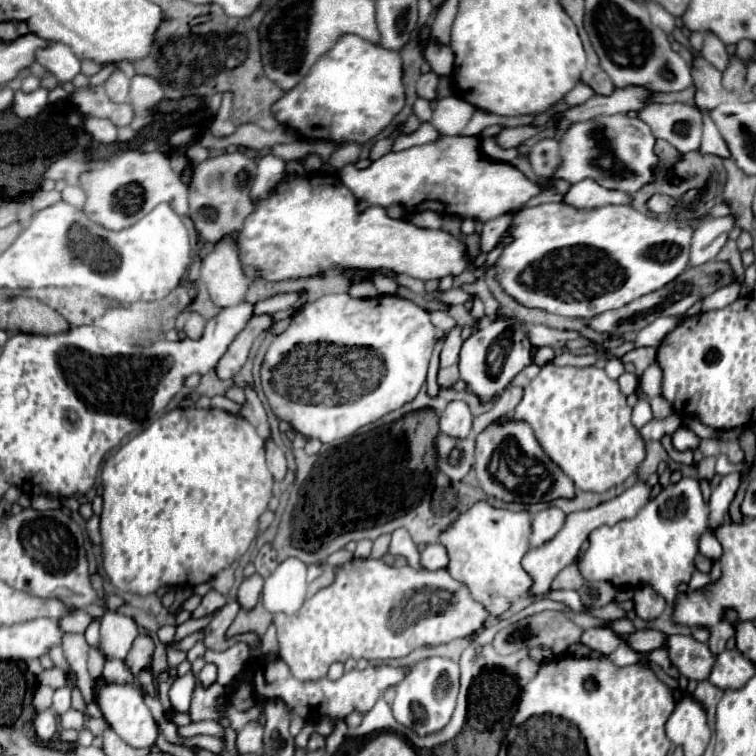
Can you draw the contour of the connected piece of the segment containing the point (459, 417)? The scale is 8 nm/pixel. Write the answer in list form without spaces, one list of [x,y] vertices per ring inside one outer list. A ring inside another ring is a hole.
[[[451,401],[445,407],[445,411],[439,415],[439,431],[449,437],[461,439],[461,437],[469,435],[471,421],[473,421],[473,415],[471,415],[467,403],[465,401]]]

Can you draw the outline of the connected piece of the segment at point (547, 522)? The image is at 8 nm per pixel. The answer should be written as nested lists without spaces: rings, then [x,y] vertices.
[[[557,507],[539,511],[531,521],[531,535],[529,535],[531,547],[539,547],[539,545],[547,543],[549,539],[553,539],[557,535],[557,531],[561,529],[563,521],[565,521],[565,513]]]

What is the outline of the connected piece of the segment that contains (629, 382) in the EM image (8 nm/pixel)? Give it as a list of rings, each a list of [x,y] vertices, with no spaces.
[[[623,373],[623,375],[617,379],[617,383],[619,383],[619,387],[621,387],[621,391],[623,391],[625,395],[631,395],[631,393],[635,391],[637,377],[635,377],[635,373]]]

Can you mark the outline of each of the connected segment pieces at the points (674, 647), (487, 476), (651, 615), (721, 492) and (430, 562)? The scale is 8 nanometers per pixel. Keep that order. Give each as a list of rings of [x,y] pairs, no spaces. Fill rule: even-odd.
[[[685,635],[665,637],[665,649],[669,653],[671,663],[685,675],[687,679],[705,681],[711,673],[711,663],[715,663],[713,653],[705,643],[695,641]]]
[[[491,423],[477,435],[473,469],[485,495],[505,503],[551,503],[559,497],[575,499],[575,483],[545,455],[527,423]]]
[[[643,585],[643,587],[635,589],[633,611],[637,617],[641,617],[645,621],[655,619],[665,611],[665,607],[667,607],[665,599],[659,593],[655,593],[655,589],[651,585]]]
[[[729,473],[723,477],[723,481],[713,489],[711,499],[709,499],[709,525],[711,527],[719,527],[725,519],[725,513],[731,505],[731,501],[735,499],[735,493],[741,485],[741,473]]]
[[[429,543],[425,547],[421,547],[421,557],[419,557],[419,565],[423,569],[435,571],[435,569],[445,569],[449,563],[447,557],[447,549],[441,543]]]

